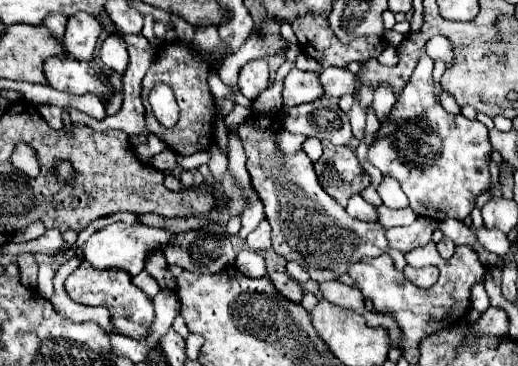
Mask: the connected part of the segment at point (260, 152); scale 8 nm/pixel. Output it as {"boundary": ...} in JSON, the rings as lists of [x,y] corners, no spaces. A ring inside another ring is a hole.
{"boundary":[[[272,113],[272,115],[252,115],[244,123],[240,123],[238,133],[246,151],[246,169],[250,173],[252,185],[258,191],[262,203],[264,203],[264,213],[268,223],[272,225],[272,247],[278,255],[282,255],[288,261],[300,263],[312,277],[312,281],[330,281],[338,279],[340,275],[348,273],[348,269],[358,263],[362,257],[378,257],[386,253],[388,243],[384,237],[384,227],[380,223],[364,223],[360,219],[354,219],[346,213],[346,209],[318,185],[312,161],[308,155],[300,149],[294,155],[284,155],[278,147],[278,133],[282,131],[282,113]]]}

